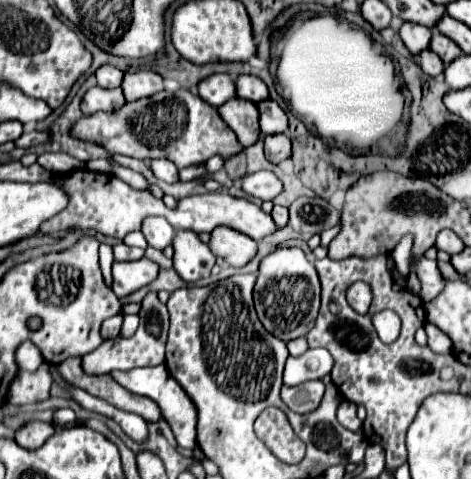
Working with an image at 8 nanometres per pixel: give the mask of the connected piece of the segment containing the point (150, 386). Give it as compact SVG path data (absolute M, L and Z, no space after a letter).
M158 365L158 367L142 367L142 369L132 369L132 371L110 371L110 375L126 389L130 389L132 393L138 395L148 395L152 401L156 401L162 409L162 417L168 421L176 441L180 447L184 449L196 449L196 425L198 425L198 409L194 405L194 401L186 395L186 391L172 379L172 375L168 373L166 365Z

